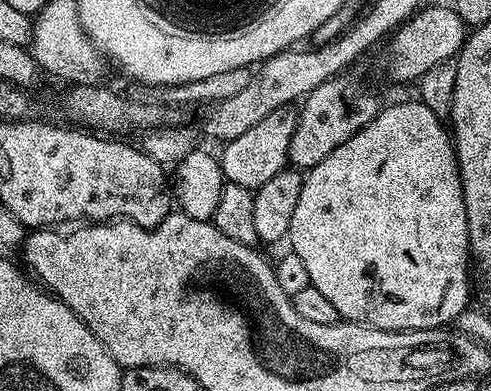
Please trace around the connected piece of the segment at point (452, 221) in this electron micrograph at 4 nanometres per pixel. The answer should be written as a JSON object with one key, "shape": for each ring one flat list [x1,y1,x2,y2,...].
{"shape":[[399,101,396,105,384,104,378,115,372,119,353,139,341,143,321,163,312,169,306,170,301,195,297,199,297,207,293,210,291,231,289,234,290,252,296,253,305,263,305,271,309,271,311,285,333,307,340,318,356,322,360,325,369,325,372,329,393,329,406,331,409,329,442,329,450,326,461,311,469,308,470,299,473,297,473,285,469,280,469,262,471,260,471,244,469,243,469,227,465,215,465,199,463,198,463,180,459,174,459,164,455,158,455,143,444,124,436,113,429,111,422,101]]}

